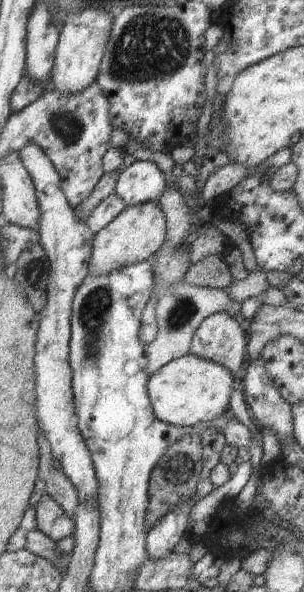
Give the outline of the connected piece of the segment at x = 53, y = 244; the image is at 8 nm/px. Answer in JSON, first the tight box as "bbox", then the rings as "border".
{"bbox":[19,144,99,502],"border":[[[30,144],[23,147],[19,152],[20,159],[27,172],[31,175],[34,187],[36,188],[36,197],[41,211],[40,229],[38,230],[39,242],[45,249],[46,255],[50,260],[50,272],[48,275],[47,292],[48,299],[46,305],[40,311],[41,320],[39,332],[36,340],[36,353],[34,358],[36,383],[35,383],[35,408],[36,419],[41,426],[45,437],[52,448],[51,457],[61,466],[61,470],[67,475],[67,478],[73,483],[78,492],[78,502],[95,501],[98,499],[99,481],[96,477],[95,467],[91,458],[91,453],[85,444],[84,438],[78,429],[78,418],[74,405],[72,393],[72,370],[70,367],[70,316],[72,315],[72,302],[83,279],[88,275],[88,262],[92,245],[94,232],[89,230],[86,223],[81,222],[73,212],[70,204],[67,202],[63,191],[60,189],[60,176],[55,170],[53,163],[43,152],[40,146]]]}

